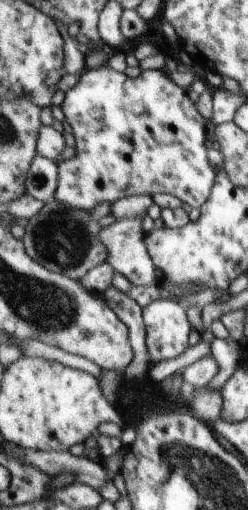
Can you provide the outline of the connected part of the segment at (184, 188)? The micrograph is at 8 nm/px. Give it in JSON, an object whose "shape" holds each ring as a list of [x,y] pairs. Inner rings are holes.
{"shape":[[[175,55],[166,58],[166,66],[159,70],[146,70],[141,71],[137,78],[130,78],[126,73],[116,71],[109,65],[103,65],[94,70],[83,70],[83,78],[75,88],[68,89],[65,95],[65,99],[60,106],[69,125],[73,129],[73,135],[76,139],[75,155],[69,160],[66,160],[59,164],[59,186],[56,192],[56,199],[58,202],[65,203],[67,206],[92,211],[96,205],[100,203],[109,203],[112,205],[114,202],[118,202],[119,199],[128,196],[155,196],[156,194],[172,194],[179,197],[184,204],[190,207],[197,207],[202,210],[202,207],[211,198],[212,190],[214,189],[214,183],[217,182],[216,171],[214,167],[210,165],[208,161],[208,147],[206,147],[206,119],[200,115],[200,111],[196,109],[196,105],[192,103],[192,99],[188,97],[188,91],[178,87],[172,77],[170,77],[171,71],[178,69],[180,62],[176,59]]]}

